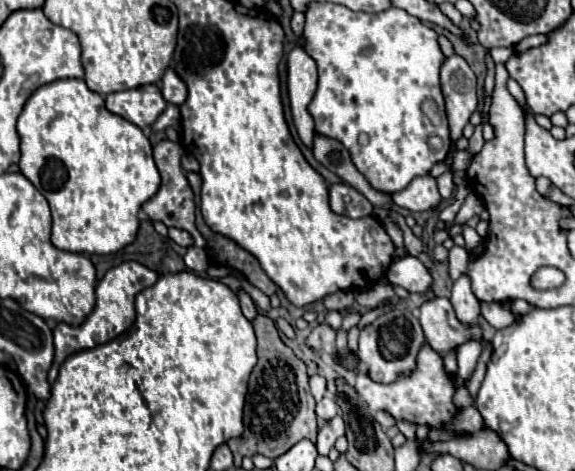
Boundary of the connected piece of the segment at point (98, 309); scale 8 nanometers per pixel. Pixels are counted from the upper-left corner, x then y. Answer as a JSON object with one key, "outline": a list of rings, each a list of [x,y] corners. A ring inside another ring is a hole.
{"outline":[[[126,261],[114,269],[110,269],[102,281],[98,283],[96,287],[96,305],[92,309],[92,313],[86,317],[84,323],[80,325],[68,325],[68,323],[58,323],[56,329],[54,329],[54,363],[48,371],[48,381],[54,383],[56,377],[58,377],[58,369],[60,369],[60,363],[74,355],[74,353],[80,353],[80,351],[86,351],[86,349],[94,349],[98,345],[104,345],[108,341],[114,341],[118,335],[122,335],[124,331],[128,331],[136,319],[136,311],[134,311],[134,297],[154,285],[158,279],[158,275],[150,269],[146,269],[144,265],[140,263],[134,263],[134,261]]]}

